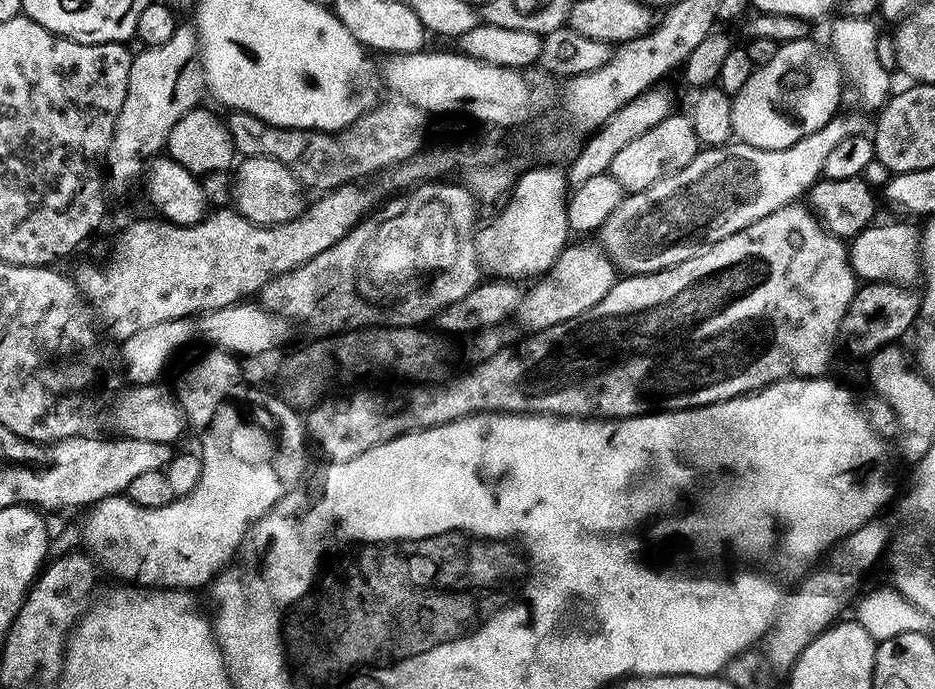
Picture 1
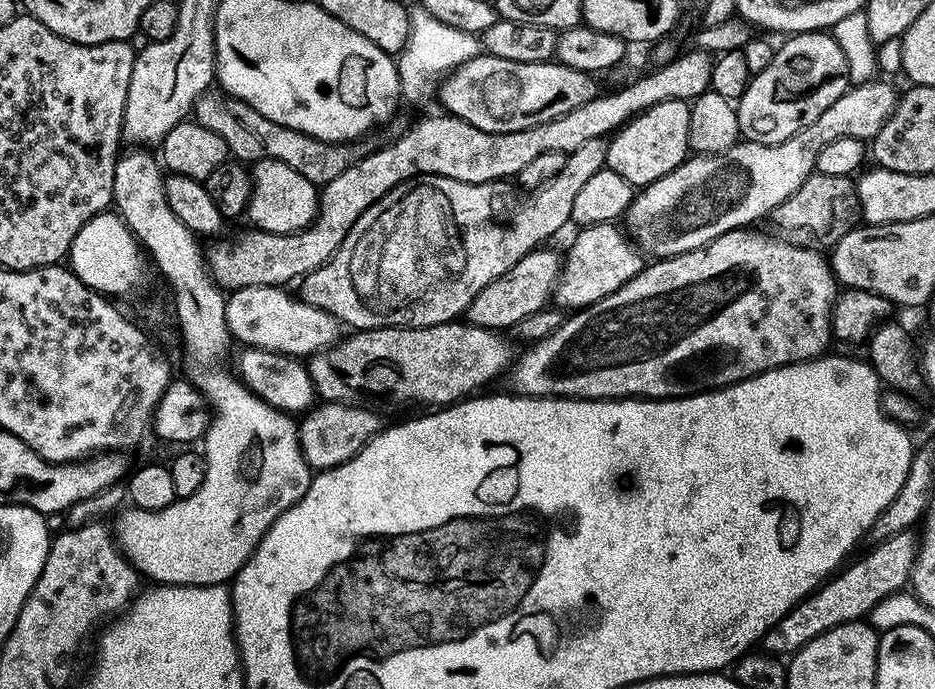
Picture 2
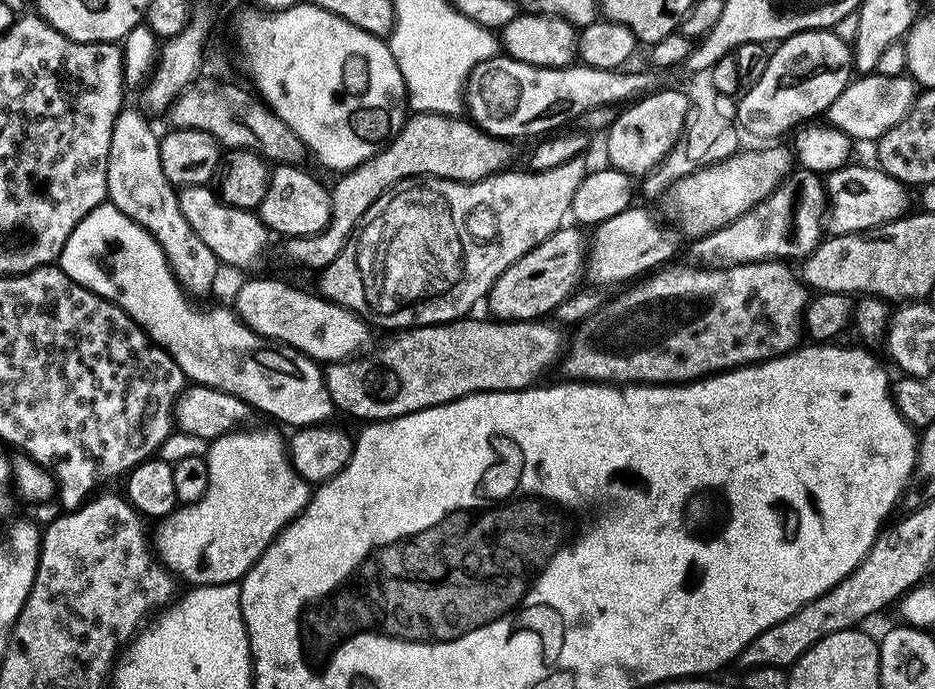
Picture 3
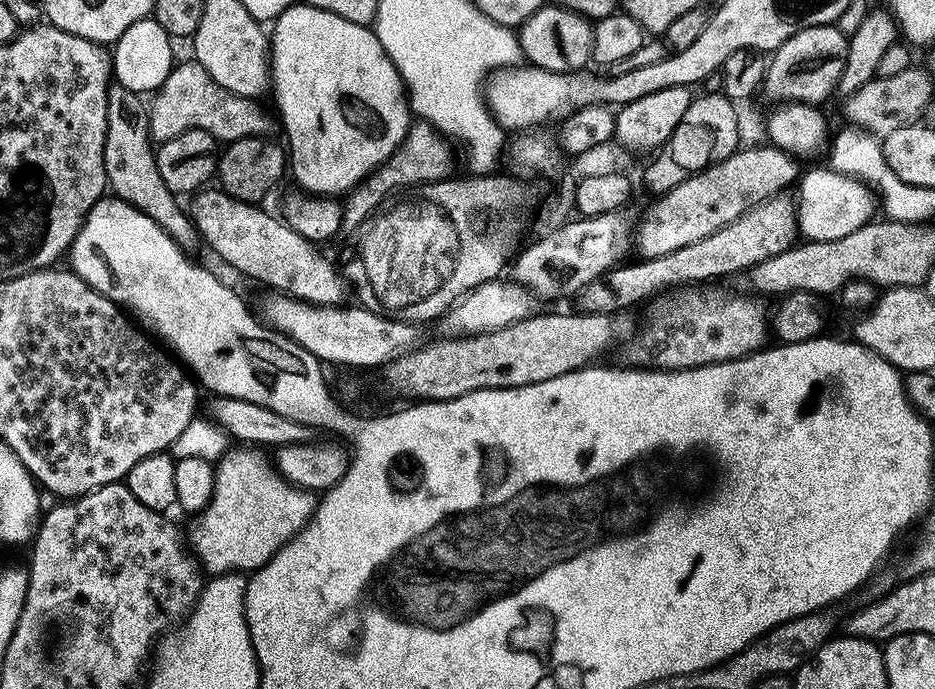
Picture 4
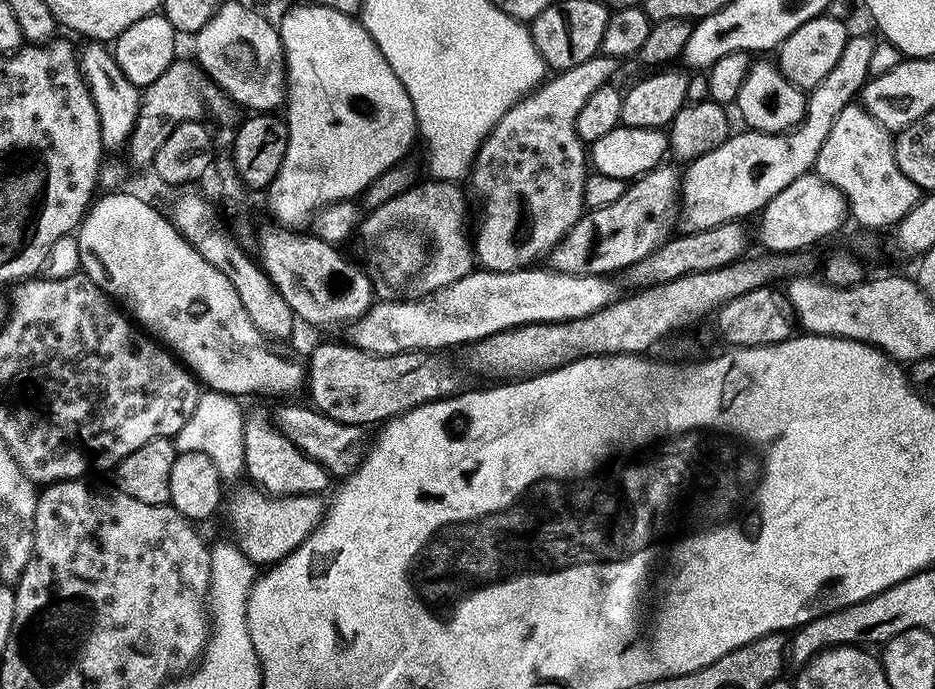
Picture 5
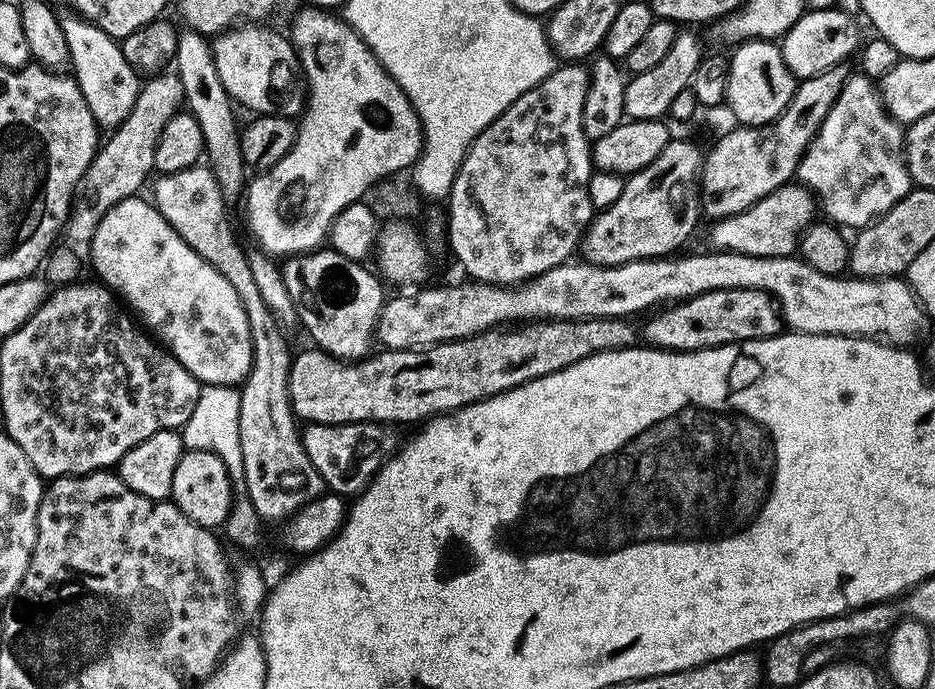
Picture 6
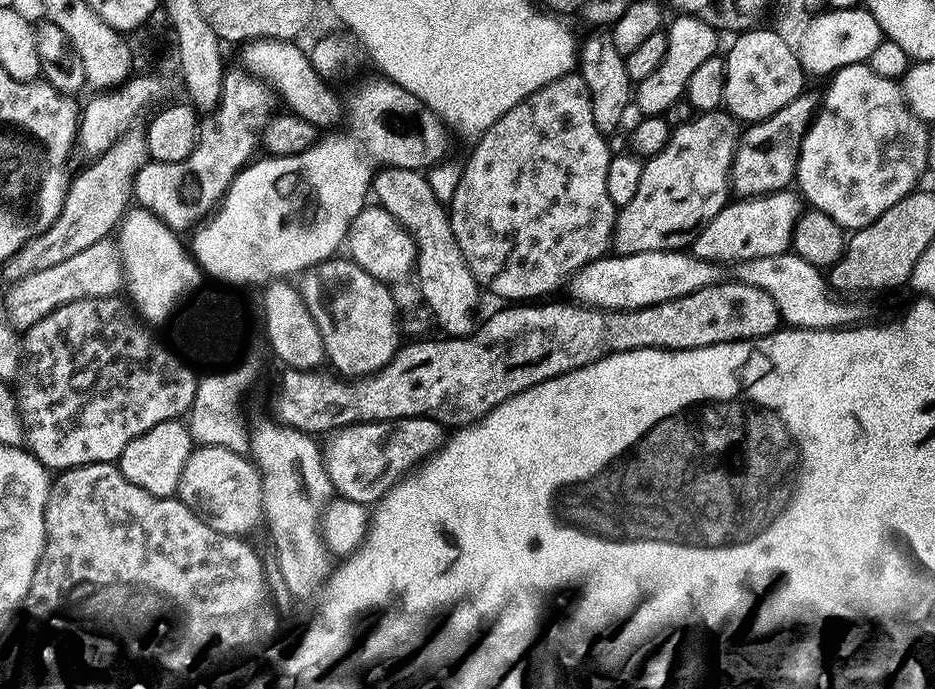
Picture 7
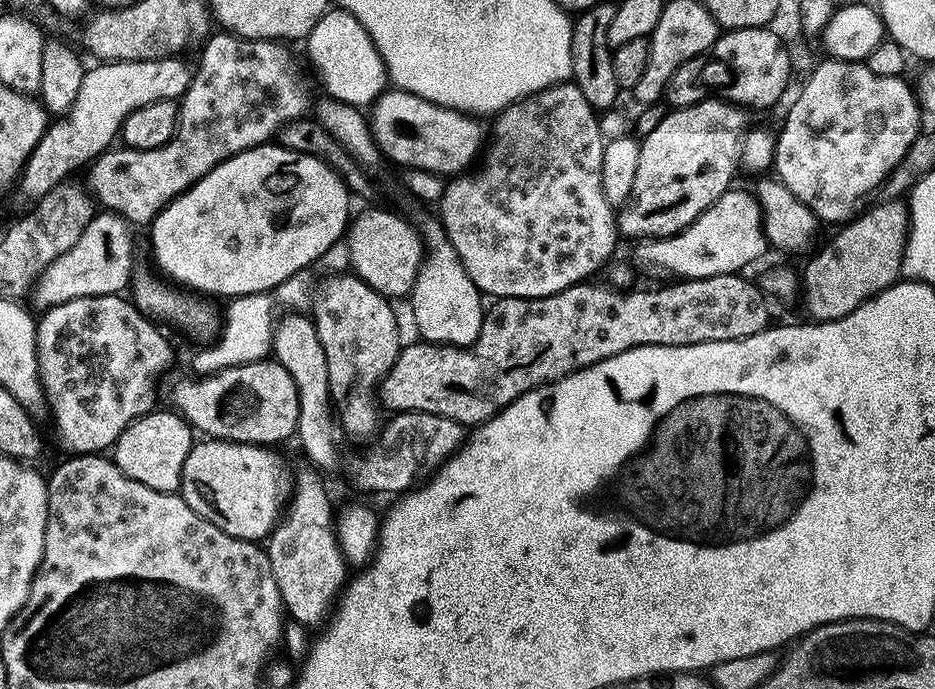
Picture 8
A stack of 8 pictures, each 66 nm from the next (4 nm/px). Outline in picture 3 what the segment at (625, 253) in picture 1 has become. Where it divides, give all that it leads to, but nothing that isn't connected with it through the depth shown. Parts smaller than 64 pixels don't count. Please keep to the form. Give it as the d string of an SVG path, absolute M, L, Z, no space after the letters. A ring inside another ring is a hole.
M860 74L849 80L846 90L842 90L842 94L838 94L834 102L830 102L826 120L833 128L842 130L847 136L851 136L853 141L875 142L882 134L886 134L886 130L890 130L890 126L898 126L898 122L906 118L917 95L918 85L907 74L902 76ZM764 146L761 152L738 150L730 158L705 168L699 168L698 171L686 174L684 178L671 184L667 192L662 196L665 210L672 215L673 221L671 220L671 223L681 233L684 231L688 238L699 238L705 236L708 232L713 232L730 222L734 222L734 218L746 214L758 202L762 202L772 191L780 187L782 181L794 168L794 156L789 149L787 152L784 148L768 147L772 146Z

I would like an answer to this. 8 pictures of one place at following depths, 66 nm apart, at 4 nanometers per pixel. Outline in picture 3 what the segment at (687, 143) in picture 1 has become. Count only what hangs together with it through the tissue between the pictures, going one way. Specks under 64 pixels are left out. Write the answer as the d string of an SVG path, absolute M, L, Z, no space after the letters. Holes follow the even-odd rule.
M676 88L653 90L621 107L606 129L608 160L611 167L622 170L633 178L643 178L670 154L682 134L690 97Z

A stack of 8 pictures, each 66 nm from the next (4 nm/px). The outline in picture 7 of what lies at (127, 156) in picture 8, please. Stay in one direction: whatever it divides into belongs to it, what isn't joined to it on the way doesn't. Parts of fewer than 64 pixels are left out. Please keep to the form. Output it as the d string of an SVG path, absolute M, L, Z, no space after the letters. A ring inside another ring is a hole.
M240 66L234 67L233 72L230 70L225 71L223 73L223 80L221 82L221 90L220 90L220 100L216 103L215 108L211 109L210 114L205 115L208 116L203 117L202 123L198 128L198 135L196 138L196 145L192 147L192 151L188 153L187 156L184 157L183 160L178 160L176 162L164 162L162 160L152 160L149 163L143 164L143 166L138 170L134 177L134 200L137 205L141 208L145 208L147 212L152 212L162 221L164 224L167 224L169 228L173 230L181 230L180 228L188 228L191 229L193 225L197 222L203 221L205 216L209 213L209 210L223 197L224 190L228 186L228 181L232 179L233 176L236 175L237 172L240 171L241 167L249 161L253 159L254 153L252 151L257 151L258 145L260 143L260 131L266 126L266 122L268 121L268 117L273 115L277 111L278 108L278 97L276 93L270 88L267 84L260 80L256 76L252 76L250 73L245 72L244 69Z

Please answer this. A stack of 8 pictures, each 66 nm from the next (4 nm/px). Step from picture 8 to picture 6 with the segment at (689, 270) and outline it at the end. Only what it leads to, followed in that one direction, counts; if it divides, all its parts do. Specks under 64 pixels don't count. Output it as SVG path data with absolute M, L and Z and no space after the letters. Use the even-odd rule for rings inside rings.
M796 182L784 184L746 211L715 221L708 240L713 249L741 252L751 256L790 256L797 251L800 238L813 223L818 204L808 188Z

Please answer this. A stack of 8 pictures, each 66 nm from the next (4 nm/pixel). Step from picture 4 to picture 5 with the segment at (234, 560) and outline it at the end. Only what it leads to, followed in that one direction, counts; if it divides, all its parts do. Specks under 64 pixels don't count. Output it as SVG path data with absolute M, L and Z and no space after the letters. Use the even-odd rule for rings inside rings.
M248 482L233 487L226 500L226 512L228 508L228 524L236 535L233 536L235 543L240 545L246 558L250 558L253 564L257 566L276 564L306 541L324 520L327 512L324 498L319 493L273 496Z

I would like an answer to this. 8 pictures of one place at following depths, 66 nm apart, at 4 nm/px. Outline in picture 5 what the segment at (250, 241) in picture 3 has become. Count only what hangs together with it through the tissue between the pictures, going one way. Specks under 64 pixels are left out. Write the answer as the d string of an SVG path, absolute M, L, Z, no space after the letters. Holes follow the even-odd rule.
M271 226L258 232L256 236L258 263L264 269L270 282L286 298L293 317L297 321L305 320L316 328L340 328L351 326L367 314L374 303L374 280L368 276L356 264L351 264L346 257L340 253L341 249L334 244L327 244L322 238L314 234L300 236L299 231Z

